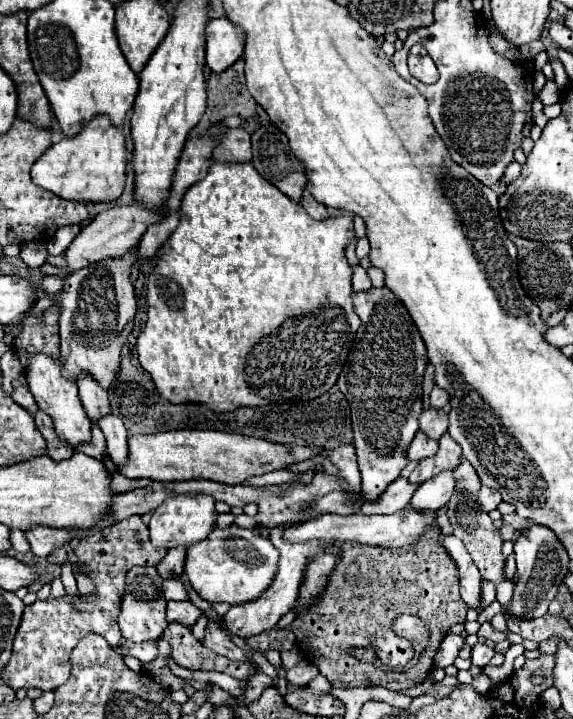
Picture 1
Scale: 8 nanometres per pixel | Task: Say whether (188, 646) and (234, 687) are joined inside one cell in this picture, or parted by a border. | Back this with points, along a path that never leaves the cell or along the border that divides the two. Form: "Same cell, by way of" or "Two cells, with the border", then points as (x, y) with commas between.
Two cells, with the border (171, 656), (174, 658), (174, 662), (182, 668), (191, 671), (218, 671), (228, 674), (236, 678), (236, 680), (246, 682)

